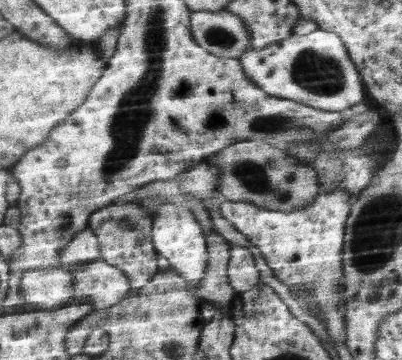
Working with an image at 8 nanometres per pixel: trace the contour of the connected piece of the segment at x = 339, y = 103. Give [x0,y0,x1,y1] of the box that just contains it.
[240,28,366,113]

